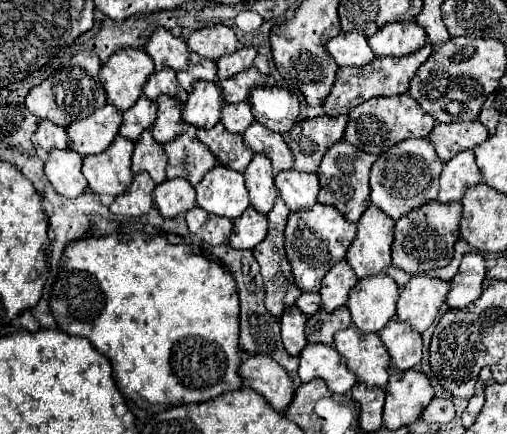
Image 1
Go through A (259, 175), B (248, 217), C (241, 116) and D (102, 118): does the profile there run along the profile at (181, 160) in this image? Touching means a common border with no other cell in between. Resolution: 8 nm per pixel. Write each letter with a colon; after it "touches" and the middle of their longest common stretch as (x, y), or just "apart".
A: apart
B: apart
C: apart
D: apart

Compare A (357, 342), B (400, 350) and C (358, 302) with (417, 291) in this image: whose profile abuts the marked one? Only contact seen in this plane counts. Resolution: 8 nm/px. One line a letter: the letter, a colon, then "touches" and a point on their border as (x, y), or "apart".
A: apart
B: touches (407, 324)
C: touches (396, 304)

